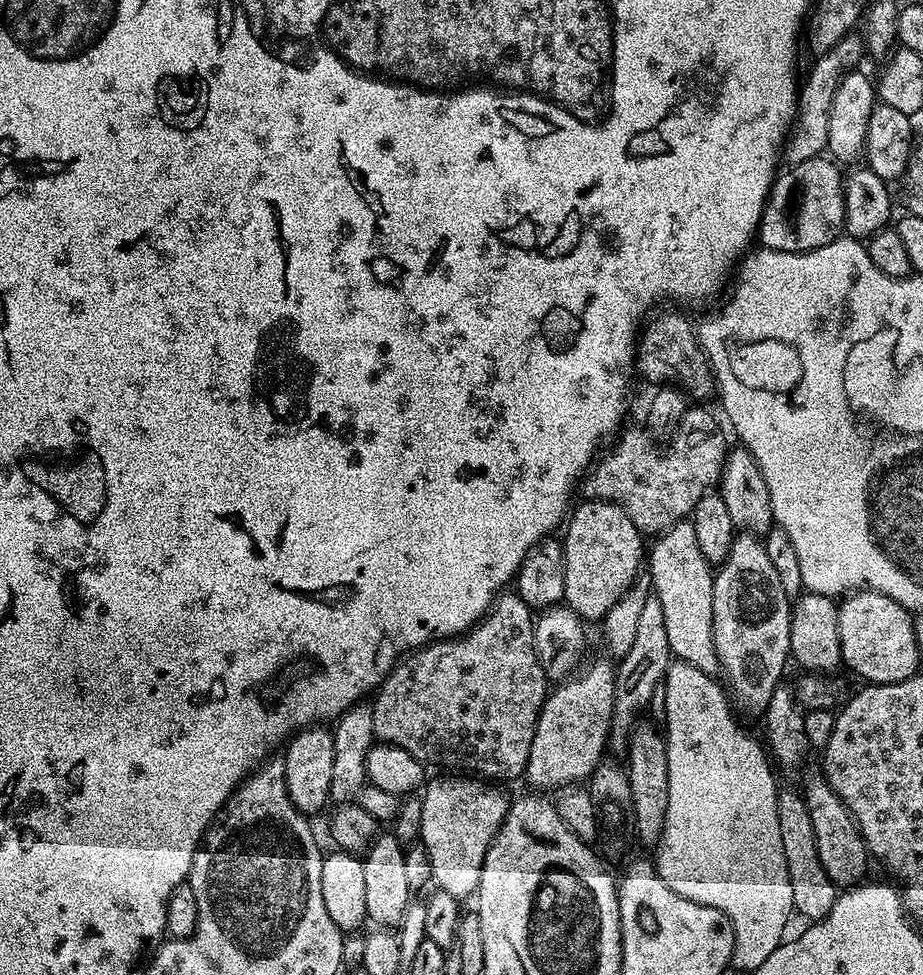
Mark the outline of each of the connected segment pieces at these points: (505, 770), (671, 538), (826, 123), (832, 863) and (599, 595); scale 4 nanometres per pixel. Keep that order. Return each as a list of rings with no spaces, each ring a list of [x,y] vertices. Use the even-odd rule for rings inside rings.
[[[505,590],[492,601],[488,613],[473,628],[468,629],[463,636],[453,636],[447,640],[434,640],[431,644],[426,644],[423,648],[407,653],[403,658],[397,660],[375,693],[374,699],[376,701],[372,700],[370,704],[373,712],[375,739],[385,744],[392,744],[394,747],[401,747],[402,750],[408,751],[414,758],[421,761],[423,765],[431,766],[433,764],[434,767],[440,768],[436,770],[451,770],[456,774],[467,774],[470,777],[479,777],[491,782],[505,782],[504,780],[518,778],[520,780],[527,770],[530,743],[534,742],[536,723],[540,717],[544,699],[547,698],[550,691],[550,681],[545,676],[543,667],[535,656],[533,623],[533,609],[528,608],[526,602],[522,602],[522,598],[517,596],[515,591]]]
[[[680,521],[671,527],[670,530],[663,532],[653,541],[653,548],[648,552],[648,561],[646,568],[648,571],[649,580],[652,582],[653,595],[659,598],[659,602],[662,604],[662,612],[665,615],[665,625],[666,625],[666,636],[669,639],[670,648],[672,650],[673,657],[676,657],[679,661],[685,664],[690,664],[698,670],[702,670],[703,673],[708,675],[715,675],[719,671],[719,664],[717,662],[716,651],[714,650],[713,642],[713,582],[715,580],[715,575],[712,566],[706,562],[706,558],[702,555],[702,550],[699,549],[698,538],[694,533],[694,528],[691,521]]]
[[[849,34],[843,36],[830,50],[821,53],[808,72],[808,77],[803,77],[802,85],[798,90],[796,101],[796,118],[792,121],[792,130],[782,149],[782,156],[789,165],[806,162],[815,156],[821,155],[828,147],[830,134],[830,105],[834,102],[834,94],[838,91],[838,82],[842,82],[844,75],[857,67],[860,59],[866,56],[866,45],[863,35]]]
[[[820,770],[810,773],[805,778],[802,797],[812,820],[816,849],[818,849],[820,864],[824,867],[826,876],[839,889],[847,890],[855,887],[867,877],[865,874],[868,860],[870,861],[870,853],[862,842],[860,830],[853,822],[851,813],[834,793],[823,771]]]
[[[584,500],[578,504],[571,509],[562,535],[566,562],[563,603],[584,622],[600,622],[641,575],[646,560],[646,540],[634,522],[630,522],[626,510],[617,504],[609,500]]]

